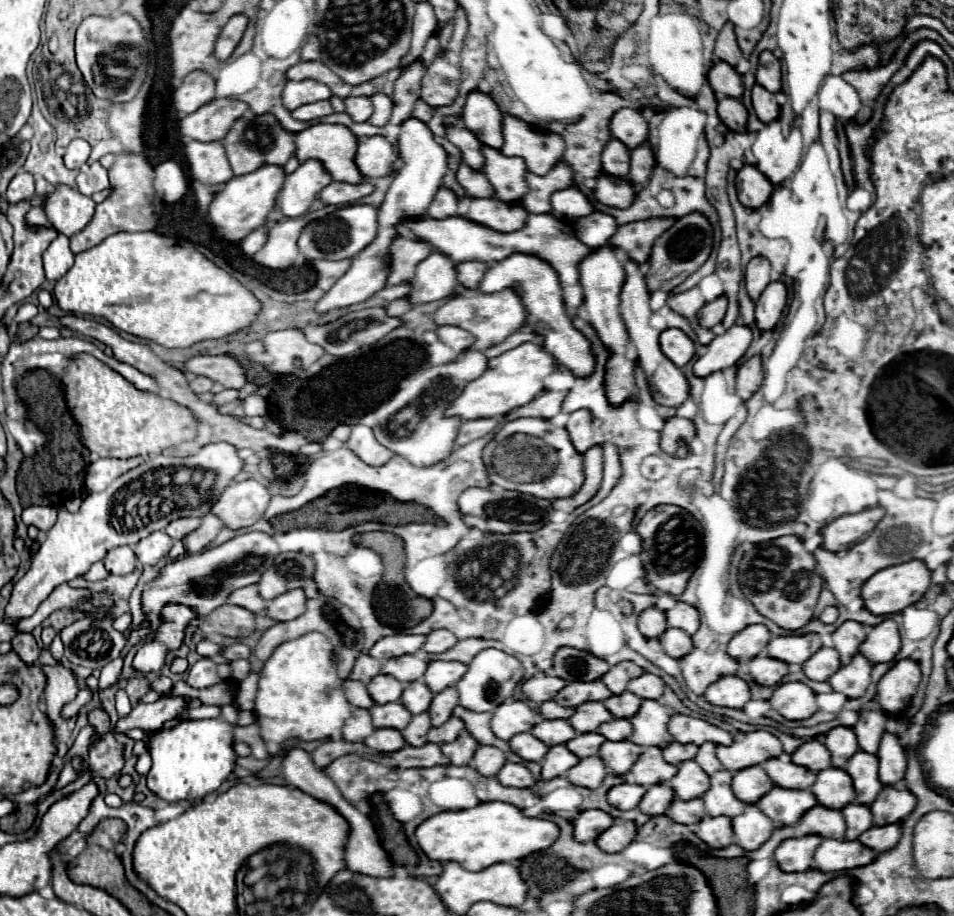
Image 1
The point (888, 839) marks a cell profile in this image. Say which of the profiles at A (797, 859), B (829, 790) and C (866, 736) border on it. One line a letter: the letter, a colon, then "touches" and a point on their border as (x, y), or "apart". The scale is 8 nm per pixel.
A: apart
B: apart
C: apart

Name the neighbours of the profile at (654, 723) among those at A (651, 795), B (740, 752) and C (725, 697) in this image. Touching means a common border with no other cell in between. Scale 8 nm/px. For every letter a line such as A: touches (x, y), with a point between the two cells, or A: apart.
A: apart
B: apart
C: apart

